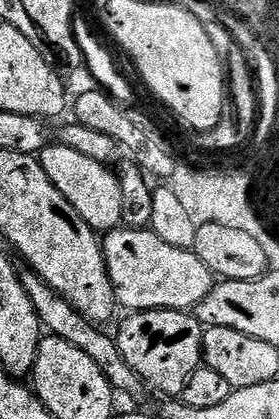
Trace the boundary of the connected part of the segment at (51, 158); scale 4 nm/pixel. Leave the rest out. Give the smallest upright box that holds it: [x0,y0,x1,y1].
[37,141,123,233]

